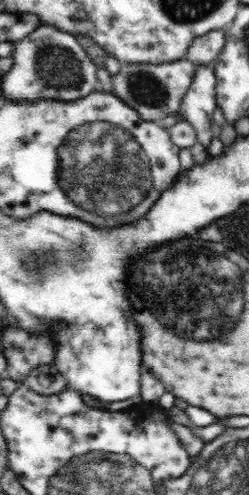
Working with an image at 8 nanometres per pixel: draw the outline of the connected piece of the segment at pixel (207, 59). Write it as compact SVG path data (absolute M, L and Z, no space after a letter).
M225 28L211 30L204 36L196 37L186 53L185 59L197 66L209 66L214 63L225 43Z

